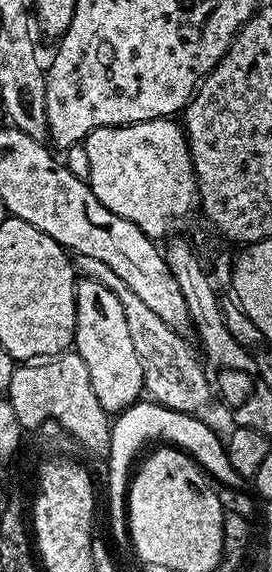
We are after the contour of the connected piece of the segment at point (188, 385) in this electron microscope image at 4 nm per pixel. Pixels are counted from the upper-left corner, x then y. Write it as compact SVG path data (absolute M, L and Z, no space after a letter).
M76 257L74 261L75 268L81 274L90 279L98 279L102 287L110 287L114 295L118 295L118 303L122 303L122 312L126 315L126 328L130 330L130 340L134 342L134 351L138 351L138 359L144 365L144 387L147 396L152 401L164 405L166 408L177 409L179 412L195 414L198 409L210 401L210 386L204 366L198 360L197 354L188 350L188 345L184 342L185 338L181 334L175 333L106 263L101 263L98 259L86 259L85 257Z

